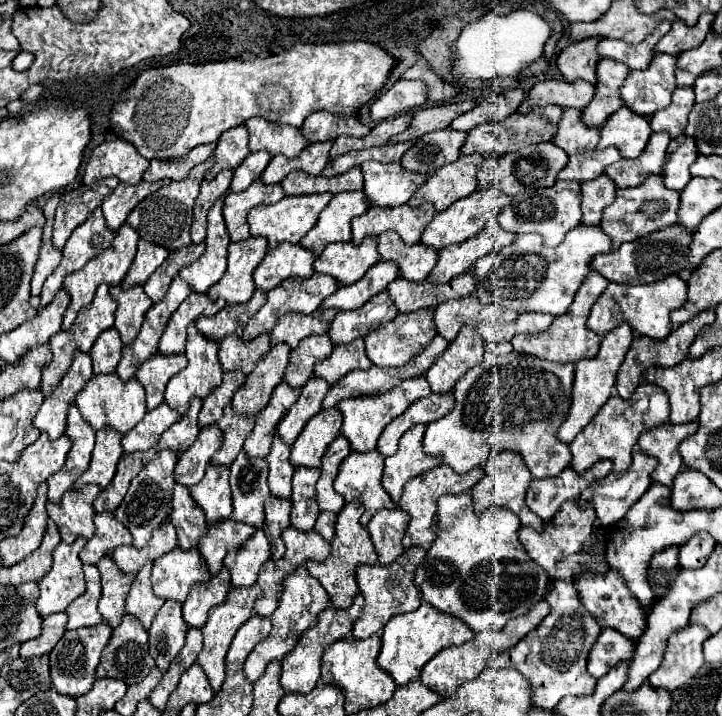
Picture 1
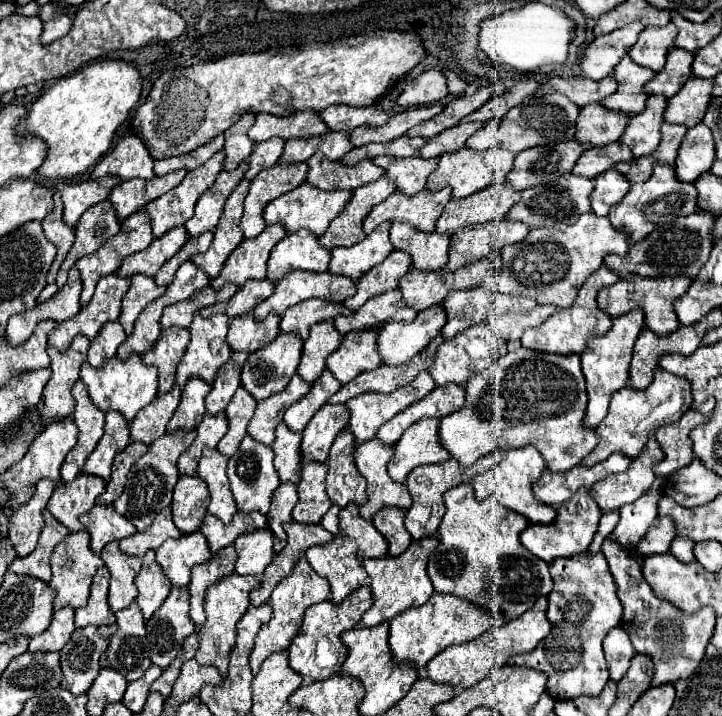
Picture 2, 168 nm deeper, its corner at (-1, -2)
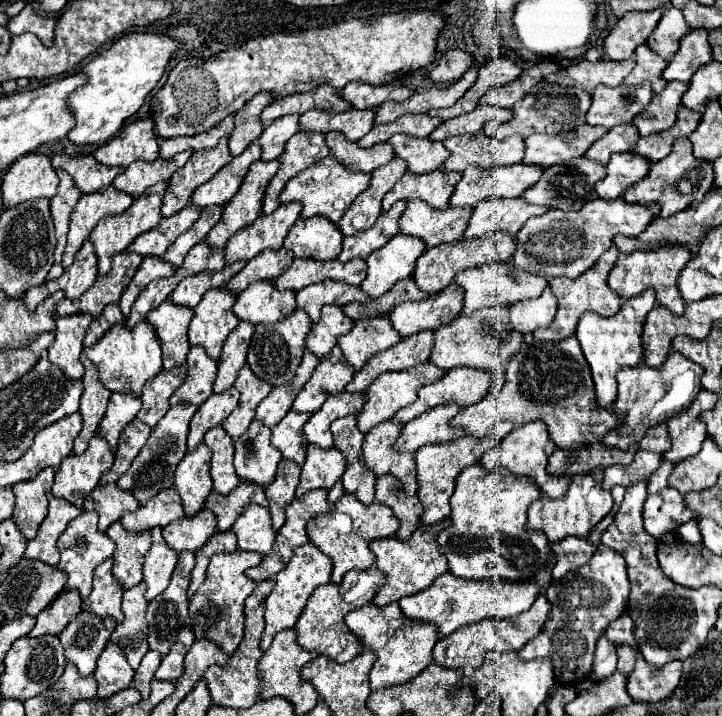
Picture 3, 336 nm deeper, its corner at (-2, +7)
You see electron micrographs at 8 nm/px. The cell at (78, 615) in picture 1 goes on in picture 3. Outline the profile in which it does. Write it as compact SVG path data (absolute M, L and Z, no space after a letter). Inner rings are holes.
M107 559L95 569L93 577L93 591L91 595L83 601L83 609L89 613L103 617L113 617L117 623L123 621L123 611L121 611L121 597L123 597L123 585L117 581L117 577L111 571L113 561Z

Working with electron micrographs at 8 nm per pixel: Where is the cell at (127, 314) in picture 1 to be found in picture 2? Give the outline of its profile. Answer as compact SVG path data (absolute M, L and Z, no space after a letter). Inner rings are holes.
M136 274L136 276L130 278L130 288L124 294L122 314L118 318L118 322L124 326L126 336L132 334L134 322L140 316L140 312L150 302L154 302L156 298L160 298L164 294L164 290L166 290L164 286L156 286L154 284L154 278L148 278L148 276L142 276L142 274Z

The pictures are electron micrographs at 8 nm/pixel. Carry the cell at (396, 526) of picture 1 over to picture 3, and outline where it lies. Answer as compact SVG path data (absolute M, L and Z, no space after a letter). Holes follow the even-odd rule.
M381 475L375 483L375 499L393 509L395 517L399 519L401 527L397 531L399 539L409 539L413 531L419 527L423 507L417 497L409 497L403 491L403 485L393 475Z

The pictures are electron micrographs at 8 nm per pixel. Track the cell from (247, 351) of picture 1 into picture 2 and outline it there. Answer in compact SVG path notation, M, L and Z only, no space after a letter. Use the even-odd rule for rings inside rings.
M246 314L246 318L234 318L228 326L228 344L232 348L232 352L256 352L262 346L270 344L278 334L278 322L280 316L270 314L264 322L256 322L250 318L250 314Z

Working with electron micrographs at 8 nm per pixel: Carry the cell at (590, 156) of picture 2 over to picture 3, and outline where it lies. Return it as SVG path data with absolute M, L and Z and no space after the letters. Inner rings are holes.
M621 123L621 125L613 127L605 137L601 137L601 141L597 141L597 145L593 145L593 149L589 149L589 153L585 153L585 157L605 165L609 161L611 153L631 151L631 147L637 143L637 139L639 139L637 127L631 123Z

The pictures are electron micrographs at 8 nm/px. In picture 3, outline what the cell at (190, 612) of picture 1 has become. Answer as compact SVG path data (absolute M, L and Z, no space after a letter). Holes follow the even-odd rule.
M217 531L217 533L213 533L209 537L209 541L195 553L197 565L195 565L193 573L191 573L193 579L191 579L187 597L193 597L193 593L199 589L199 585L205 581L205 571L207 571L209 559L215 553L231 553L231 551L237 551L237 537L235 537L233 531Z

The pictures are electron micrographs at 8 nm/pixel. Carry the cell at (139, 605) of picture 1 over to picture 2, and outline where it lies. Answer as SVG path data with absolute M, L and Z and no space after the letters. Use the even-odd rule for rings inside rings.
M148 550L148 554L142 558L142 570L138 572L134 584L138 588L136 602L144 618L148 620L170 594L168 582L164 582L164 576L160 574L160 566L156 566L154 550Z

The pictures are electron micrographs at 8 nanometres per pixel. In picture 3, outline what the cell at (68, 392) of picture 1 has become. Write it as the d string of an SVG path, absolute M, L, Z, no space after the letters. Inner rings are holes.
M55 313L55 341L47 349L49 359L53 365L59 365L61 371L69 379L81 379L85 373L83 363L79 361L79 355L83 351L83 337L87 333L87 327L91 325L93 317L87 313L73 313L73 315L59 315Z

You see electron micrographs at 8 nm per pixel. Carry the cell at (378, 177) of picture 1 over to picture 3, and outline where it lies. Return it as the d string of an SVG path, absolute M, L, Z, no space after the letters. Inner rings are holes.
M397 133L389 139L395 147L395 155L407 161L407 169L415 175L429 173L445 163L445 159L451 155L449 149L441 141L431 139L417 139L407 133Z

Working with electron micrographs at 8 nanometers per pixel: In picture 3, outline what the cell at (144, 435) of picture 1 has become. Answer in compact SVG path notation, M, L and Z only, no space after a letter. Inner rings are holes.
M187 363L177 365L177 369L163 369L157 377L153 377L153 381L147 381L141 395L143 407L137 413L137 419L145 421L149 427L155 427L169 409L169 397L177 387L181 387L185 377Z

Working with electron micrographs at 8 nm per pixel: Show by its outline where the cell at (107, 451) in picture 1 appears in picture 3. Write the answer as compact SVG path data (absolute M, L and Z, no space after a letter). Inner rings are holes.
M115 391L111 395L109 405L107 405L107 413L99 425L99 435L103 439L107 439L107 443L113 447L113 451L117 449L119 433L125 429L127 423L131 423L135 419L139 409L141 409L141 399L135 397L133 393Z

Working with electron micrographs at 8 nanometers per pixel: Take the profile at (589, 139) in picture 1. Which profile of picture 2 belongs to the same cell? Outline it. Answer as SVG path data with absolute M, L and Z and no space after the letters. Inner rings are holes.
M588 104L580 110L576 120L576 140L592 146L606 146L616 142L628 124L626 114L616 114L600 104Z

